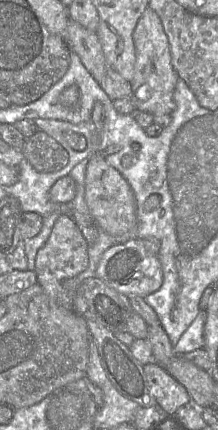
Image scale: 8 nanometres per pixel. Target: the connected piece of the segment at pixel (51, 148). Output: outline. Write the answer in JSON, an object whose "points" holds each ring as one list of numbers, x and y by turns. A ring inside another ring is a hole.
{"points":[[40,130,26,139,22,152,24,158,38,172,57,172,69,162,66,149]]}

